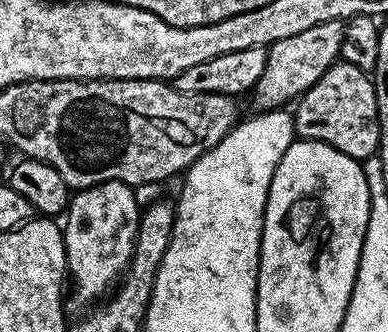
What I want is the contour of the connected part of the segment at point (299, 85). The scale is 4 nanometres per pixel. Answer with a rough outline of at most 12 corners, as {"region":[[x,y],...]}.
{"region":[[345,24],[269,45],[254,109],[292,105],[341,55]]}

